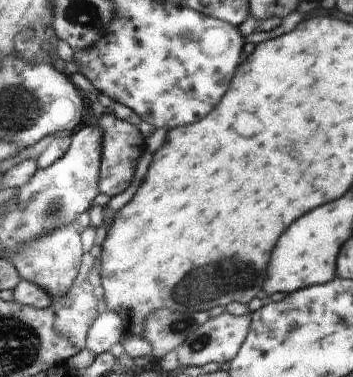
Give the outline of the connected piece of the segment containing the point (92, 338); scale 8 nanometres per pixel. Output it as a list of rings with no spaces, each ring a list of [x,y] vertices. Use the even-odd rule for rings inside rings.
[[[106,310],[98,314],[97,319],[93,321],[93,325],[89,329],[88,348],[96,355],[110,351],[112,345],[119,343],[123,329],[122,319],[117,313]]]

